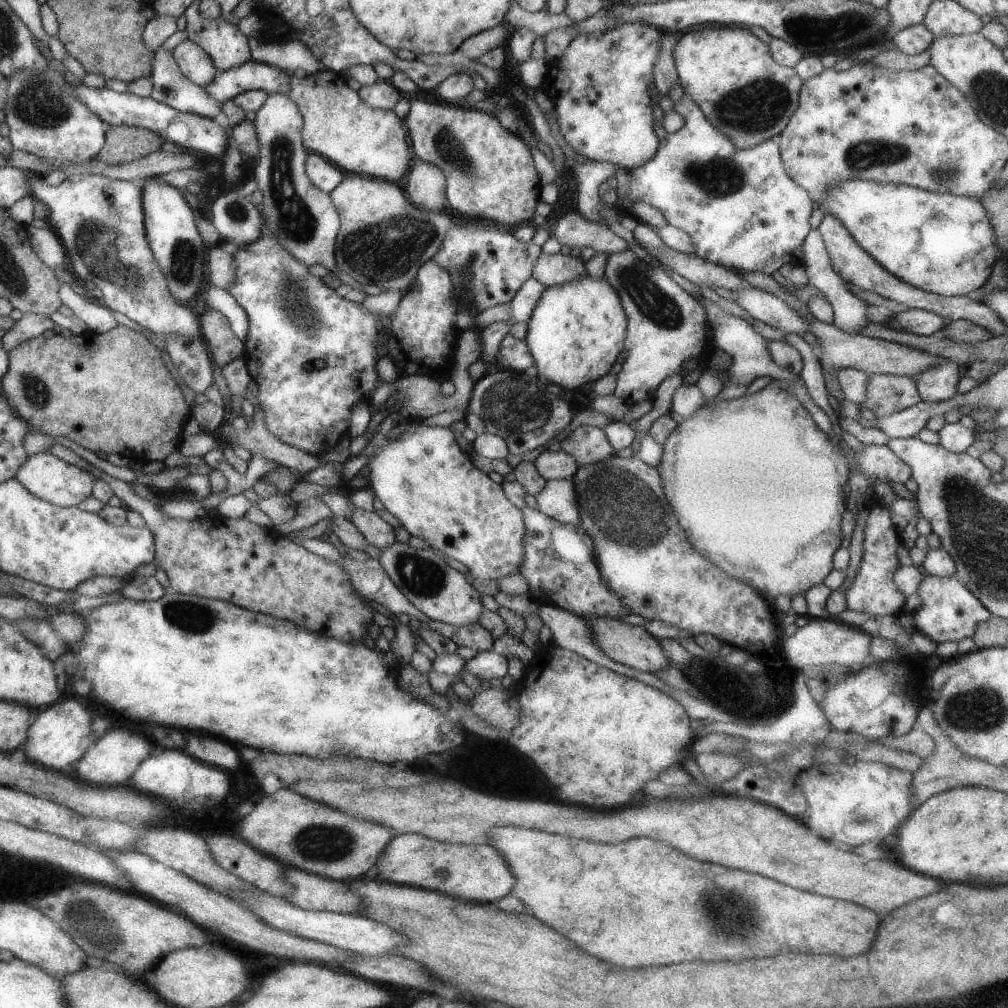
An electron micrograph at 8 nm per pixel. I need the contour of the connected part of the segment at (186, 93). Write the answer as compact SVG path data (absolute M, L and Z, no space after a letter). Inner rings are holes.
M159 47L152 54L150 97L175 110L214 118L221 105L209 98L203 87L194 85L180 70L172 51Z

